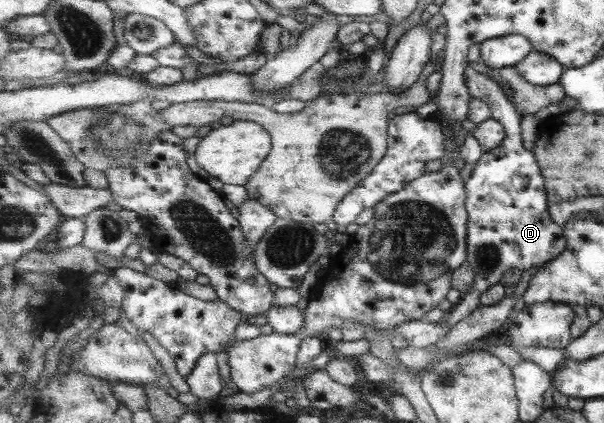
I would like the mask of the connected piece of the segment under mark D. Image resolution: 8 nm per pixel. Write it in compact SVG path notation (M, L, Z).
M466 69L467 84L473 97L491 105L493 118L506 130L506 139L494 150L482 152L469 180L465 183L469 226L467 242L469 257L476 278L474 288L479 295L490 287L500 284L508 269L526 271L543 267L556 258L569 245L564 228L554 223L550 215L549 201L545 190L545 177L537 155L530 151L523 139L522 120L517 107L508 100L502 86L496 80Z

